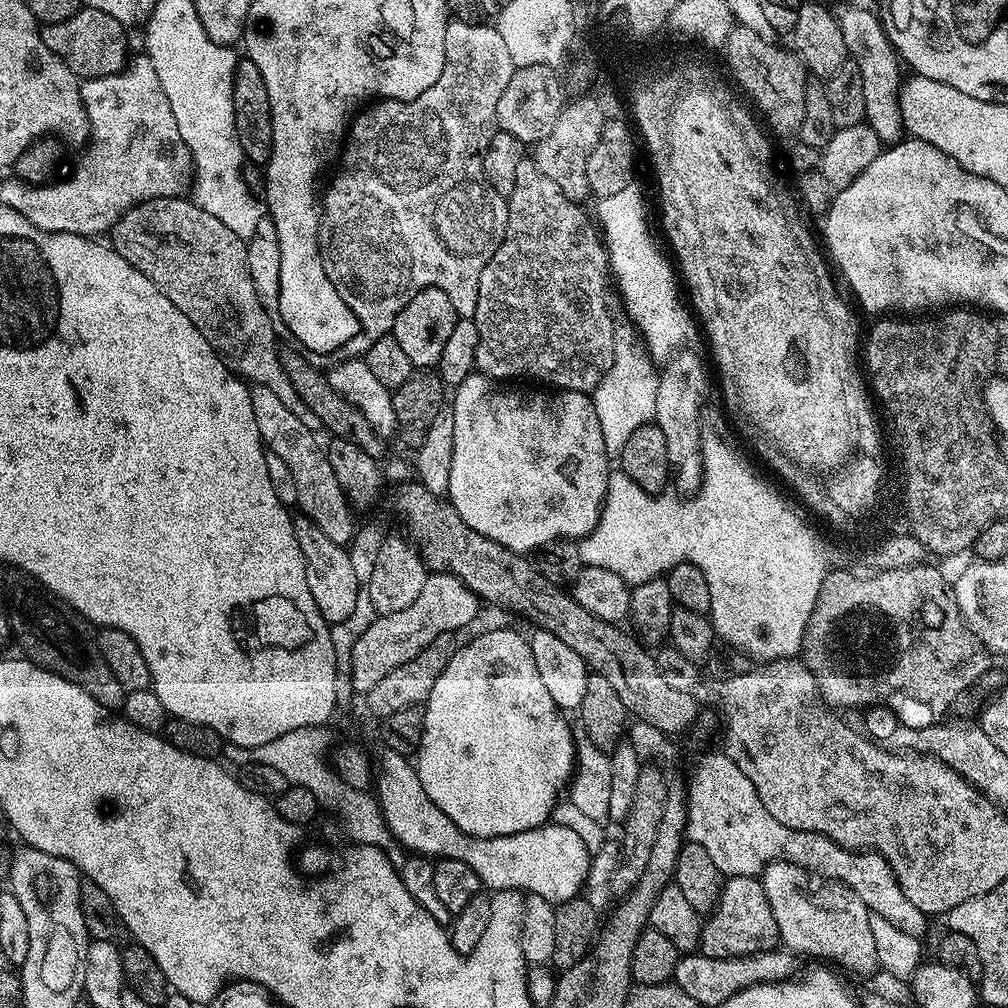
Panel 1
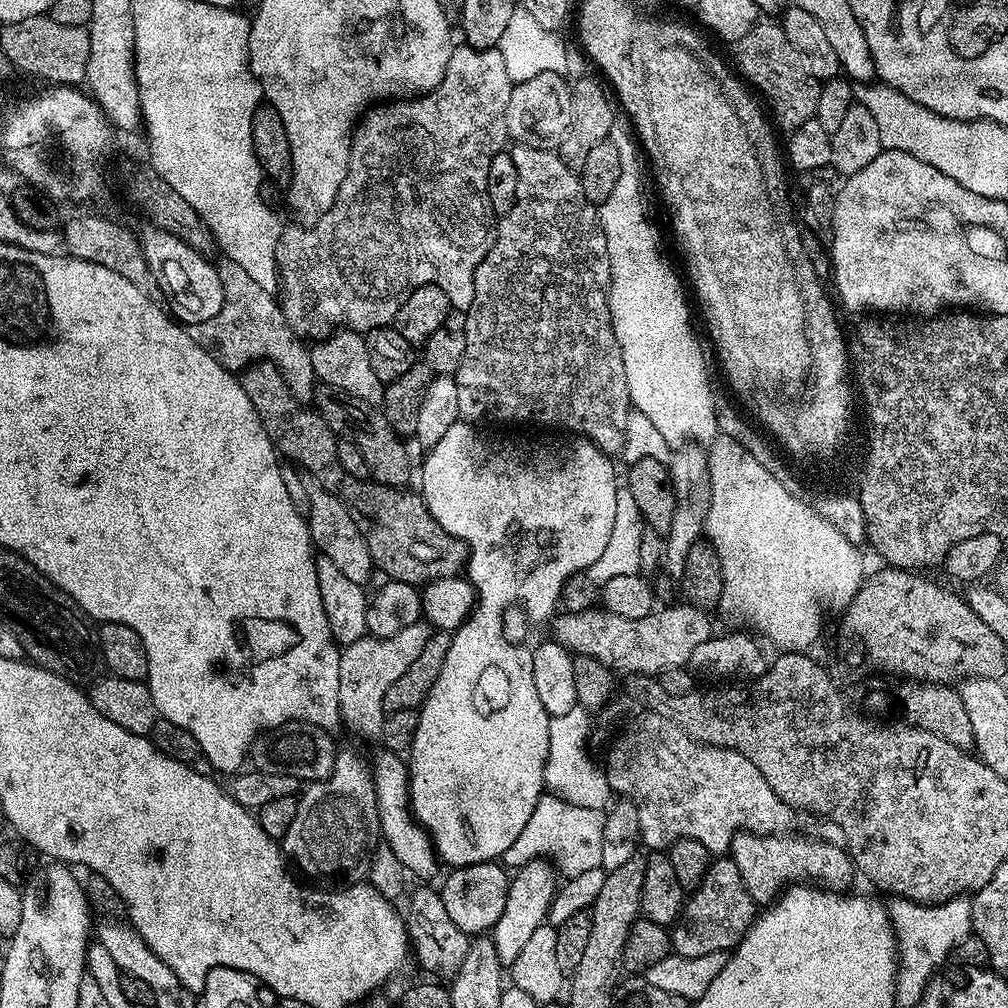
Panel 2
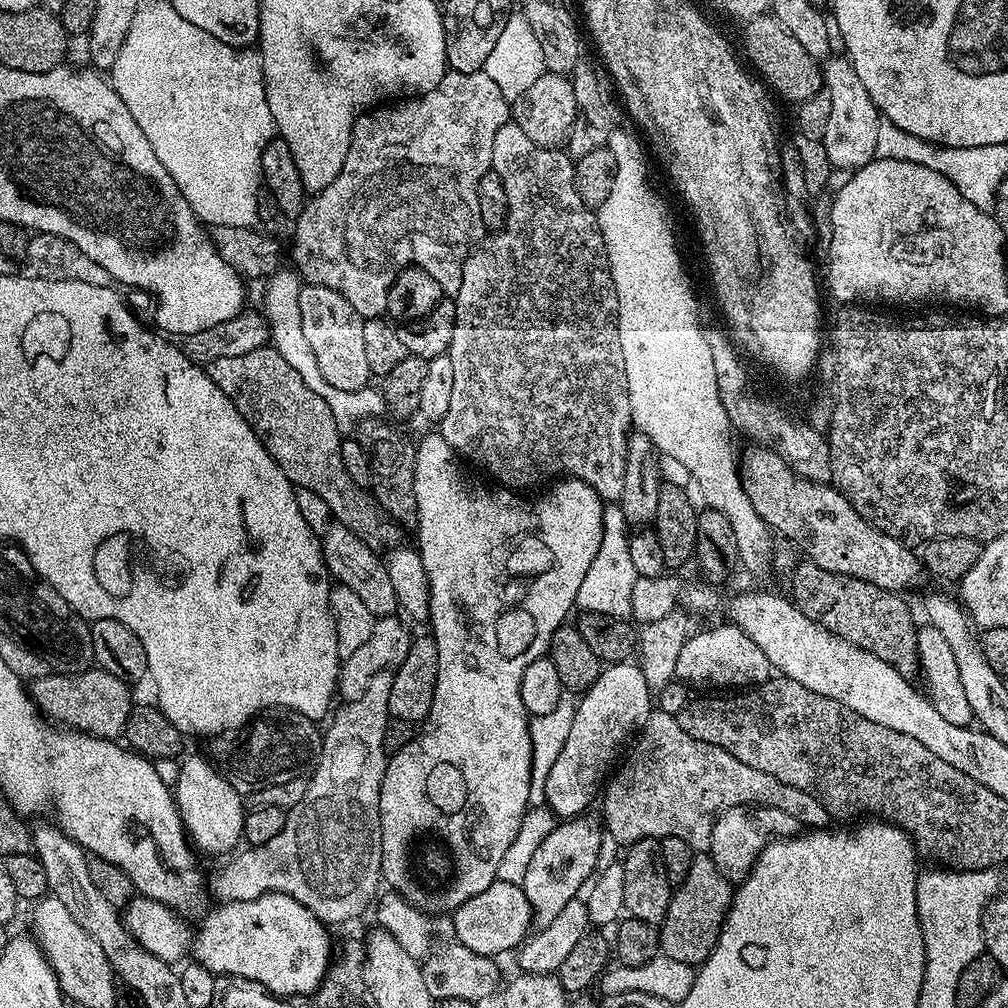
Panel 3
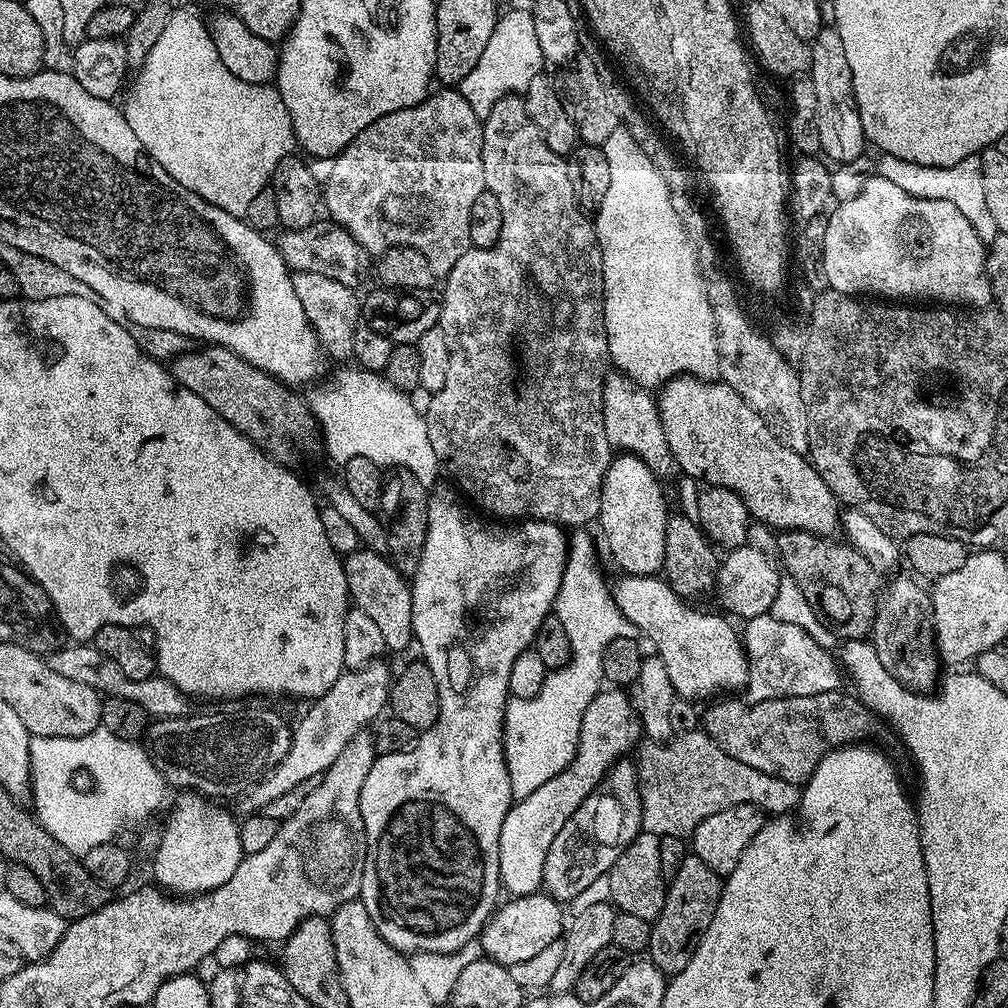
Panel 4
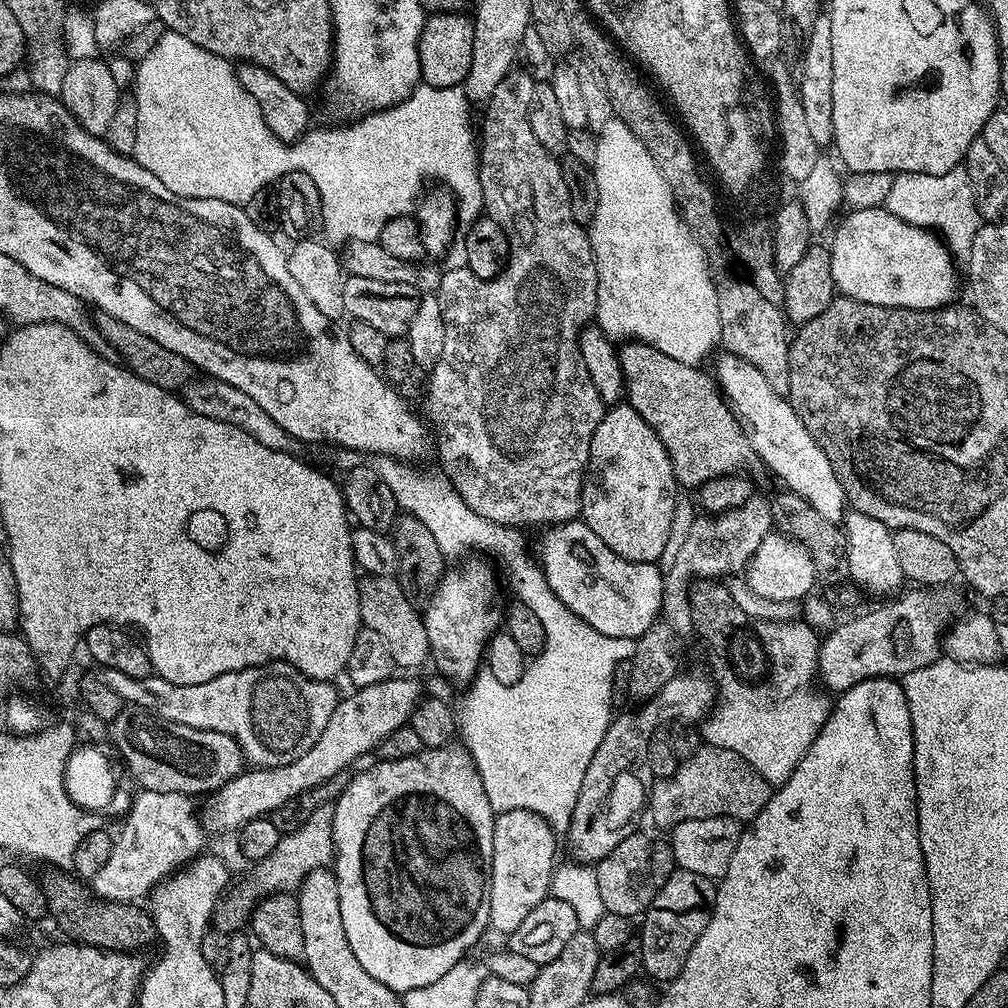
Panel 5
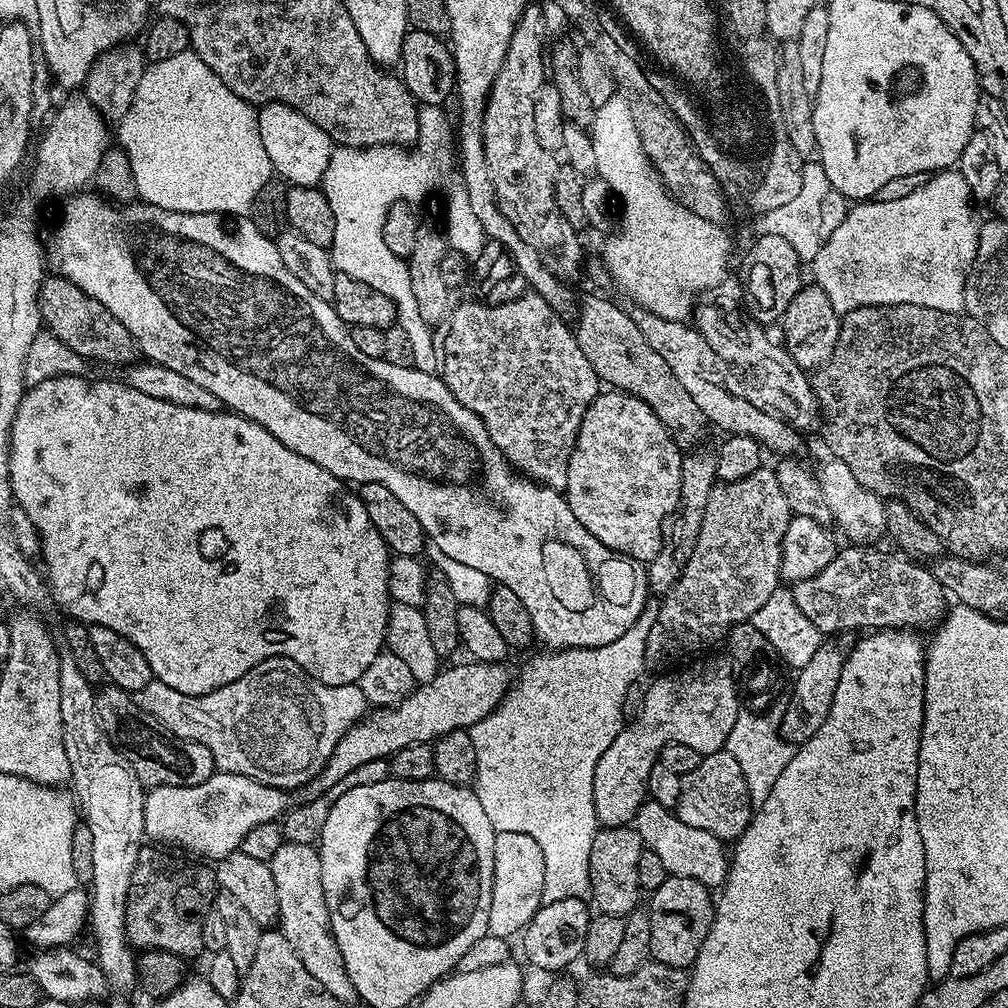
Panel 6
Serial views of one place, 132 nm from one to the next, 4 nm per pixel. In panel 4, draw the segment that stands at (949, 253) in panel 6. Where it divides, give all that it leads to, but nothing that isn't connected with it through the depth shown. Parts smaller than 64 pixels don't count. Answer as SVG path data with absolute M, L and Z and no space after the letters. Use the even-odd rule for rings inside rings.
M881 155L875 161L875 171L882 178L890 178L890 182L894 182L894 186L900 186L902 190L906 190L906 194L914 194L918 198L950 202L954 206L958 206L958 210L962 210L962 214L966 214L970 226L974 226L978 238L984 245L991 244L993 238L997 236L992 216L986 210L986 201L984 201L982 191L982 170L976 156L966 158L949 168L939 168L938 166L918 166L914 162L906 162L902 158Z

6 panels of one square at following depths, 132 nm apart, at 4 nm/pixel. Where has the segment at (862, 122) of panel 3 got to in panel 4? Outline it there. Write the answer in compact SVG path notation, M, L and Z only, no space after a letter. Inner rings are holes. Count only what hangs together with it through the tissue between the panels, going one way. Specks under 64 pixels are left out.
M835 26L821 28L820 33L810 41L810 47L812 49L810 77L817 99L816 124L821 143L820 152L829 161L834 160L832 162L837 165L848 163L865 155L866 152L864 131L852 89L850 62L846 59L846 50Z

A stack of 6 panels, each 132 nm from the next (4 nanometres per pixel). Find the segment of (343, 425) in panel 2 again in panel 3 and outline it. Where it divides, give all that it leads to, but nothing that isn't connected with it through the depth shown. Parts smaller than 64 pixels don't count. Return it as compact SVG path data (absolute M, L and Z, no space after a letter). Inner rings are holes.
M369 418L360 421L354 429L355 439L366 450L372 467L370 491L380 504L380 509L395 520L401 529L415 529L418 522L418 498L414 494L414 462L416 444L408 441L396 428L387 424L384 418Z

